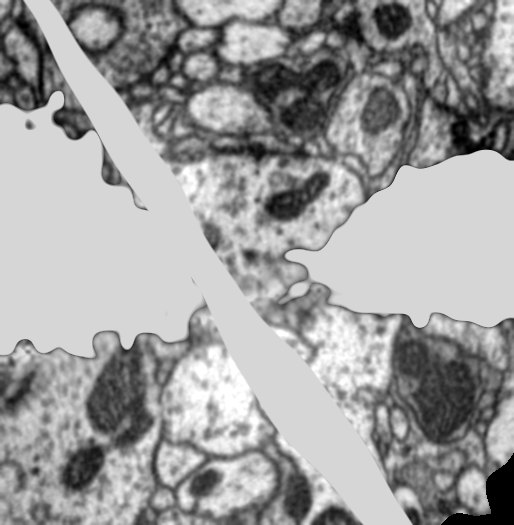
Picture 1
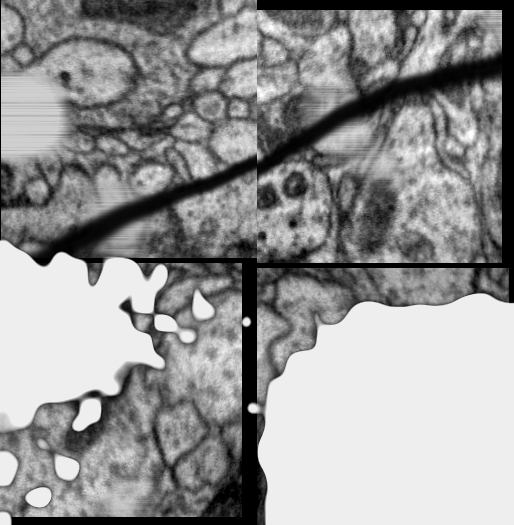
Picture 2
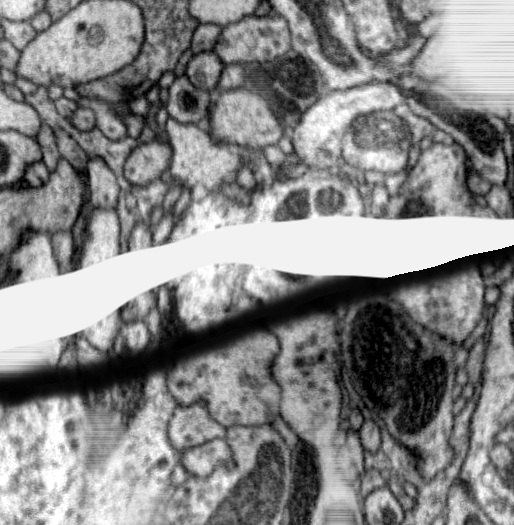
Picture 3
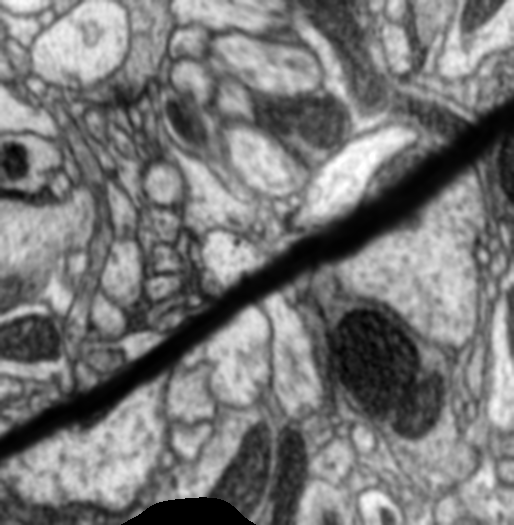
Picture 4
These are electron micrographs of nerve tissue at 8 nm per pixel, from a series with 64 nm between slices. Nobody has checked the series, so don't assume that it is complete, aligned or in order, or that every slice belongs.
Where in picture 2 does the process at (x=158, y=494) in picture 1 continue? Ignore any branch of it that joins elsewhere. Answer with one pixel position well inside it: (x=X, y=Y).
(x=167, y=484)

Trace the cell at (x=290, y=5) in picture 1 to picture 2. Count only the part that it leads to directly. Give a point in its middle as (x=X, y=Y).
(x=274, y=55)

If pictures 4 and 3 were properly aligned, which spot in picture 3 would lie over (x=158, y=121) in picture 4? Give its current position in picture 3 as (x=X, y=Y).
(x=164, y=107)

